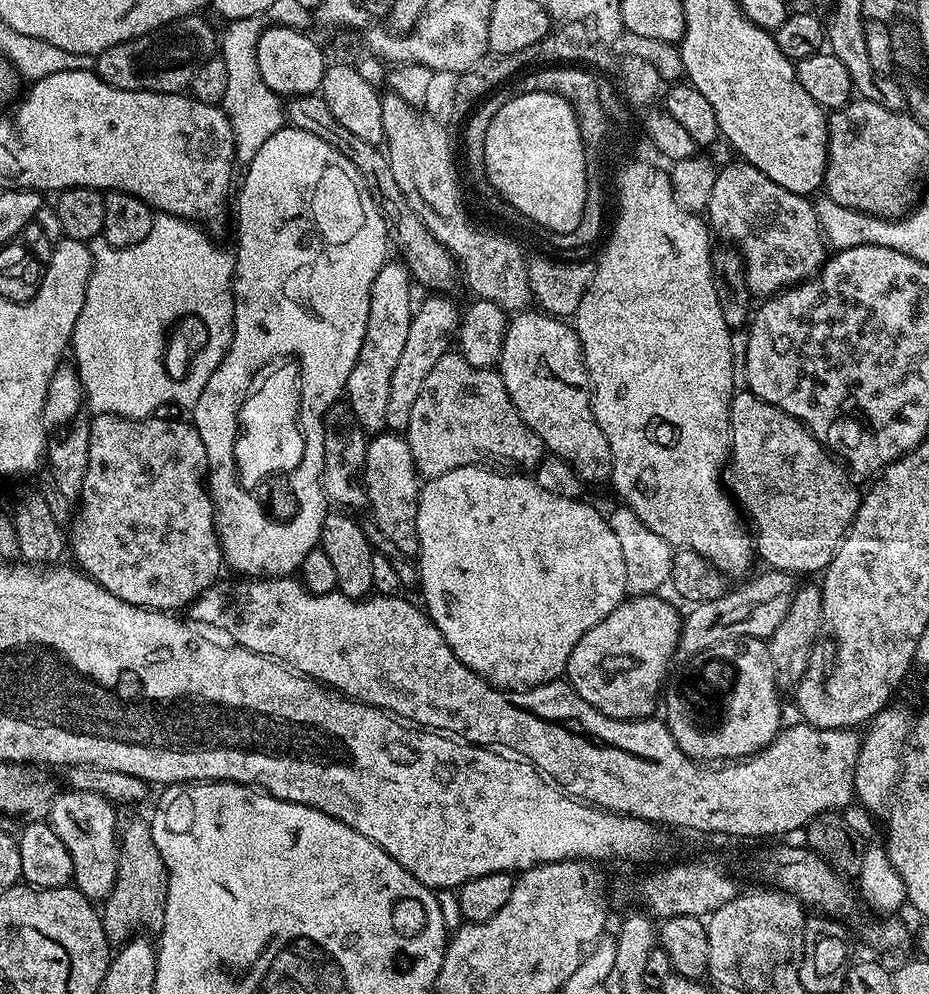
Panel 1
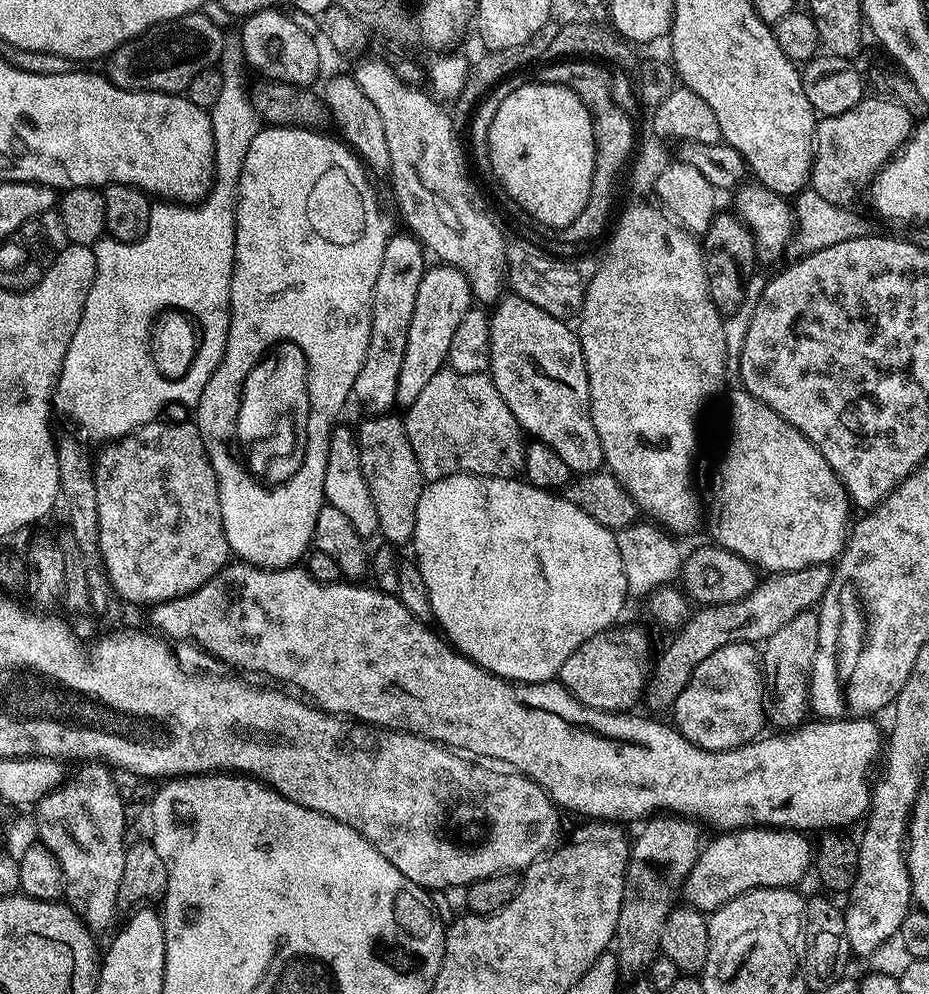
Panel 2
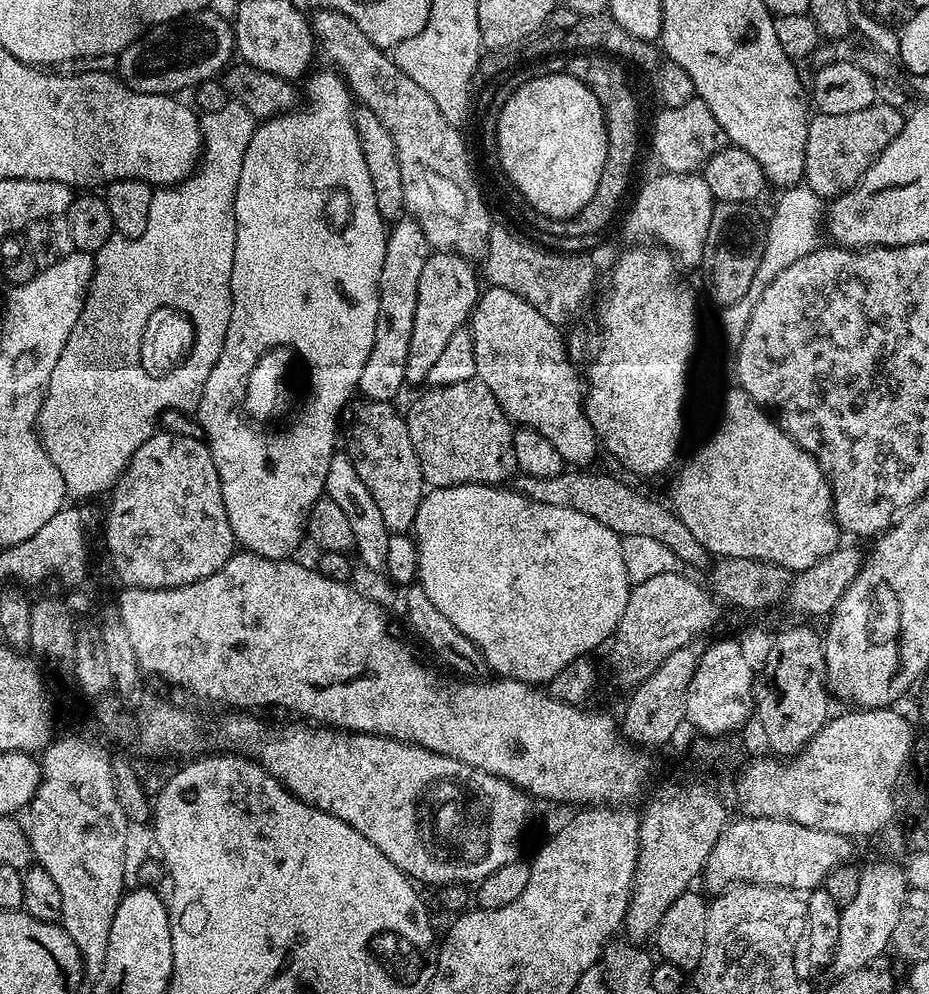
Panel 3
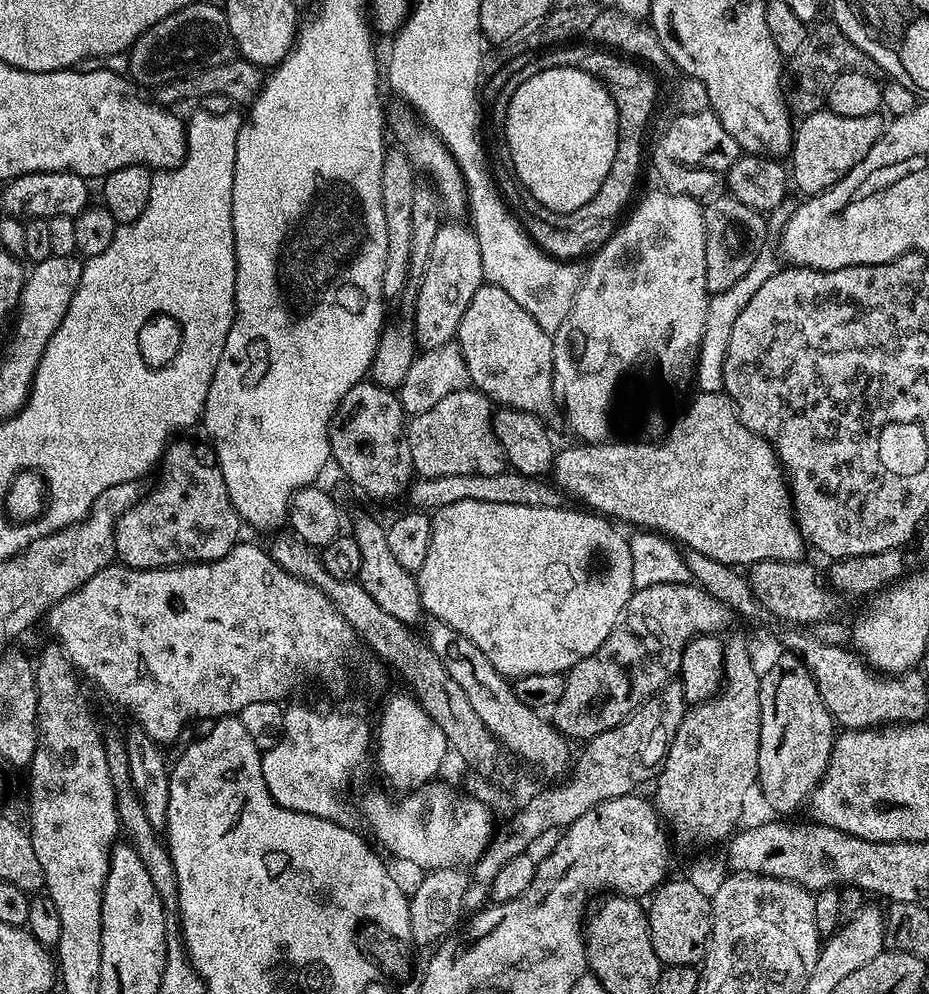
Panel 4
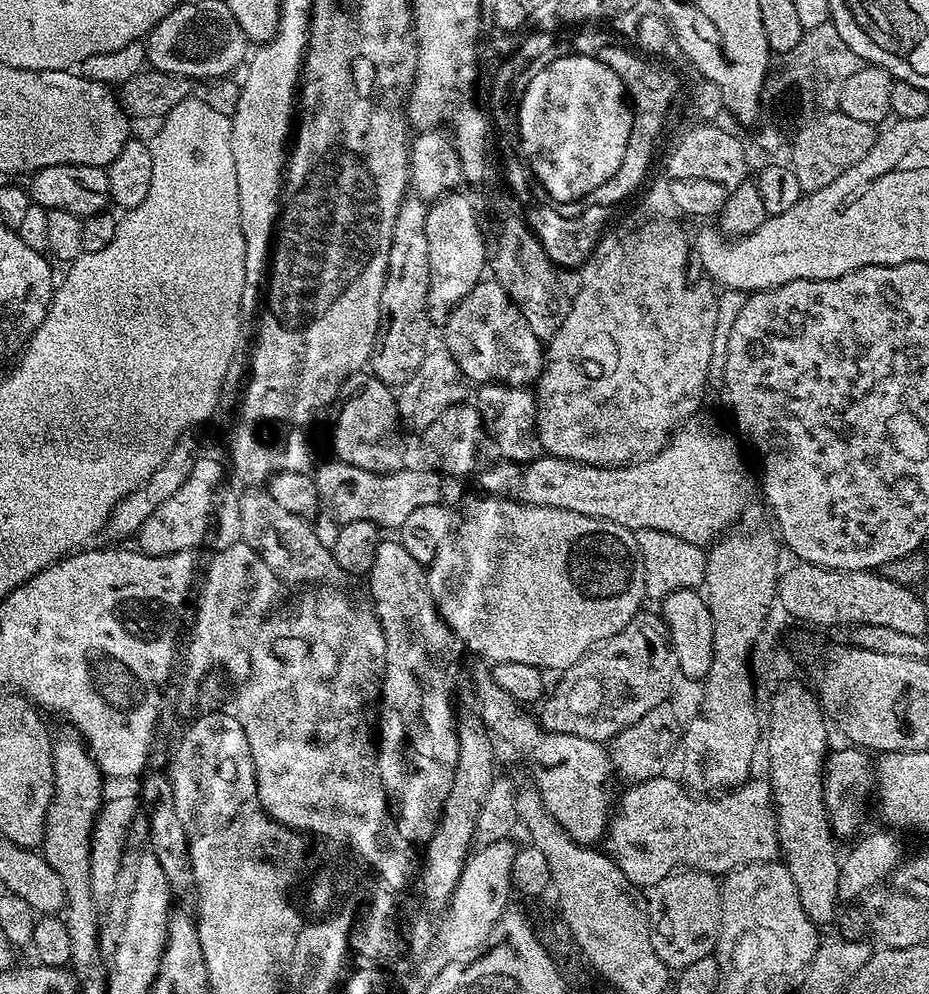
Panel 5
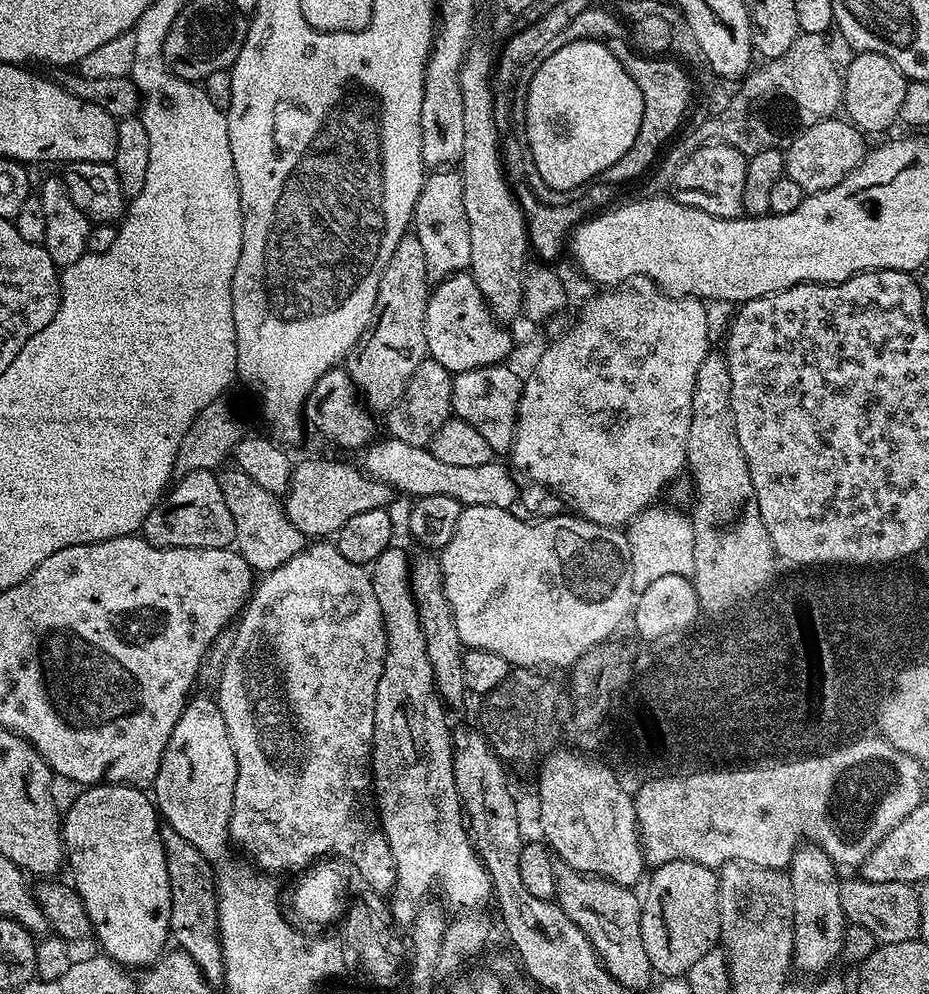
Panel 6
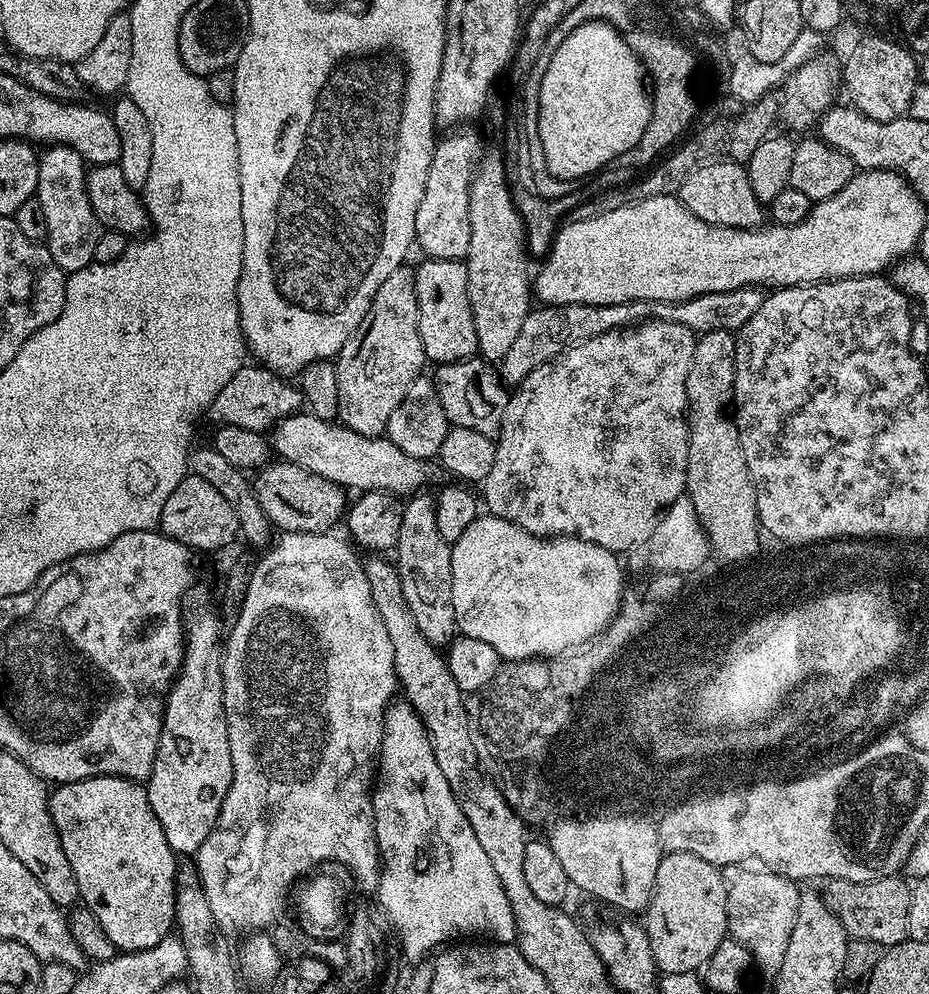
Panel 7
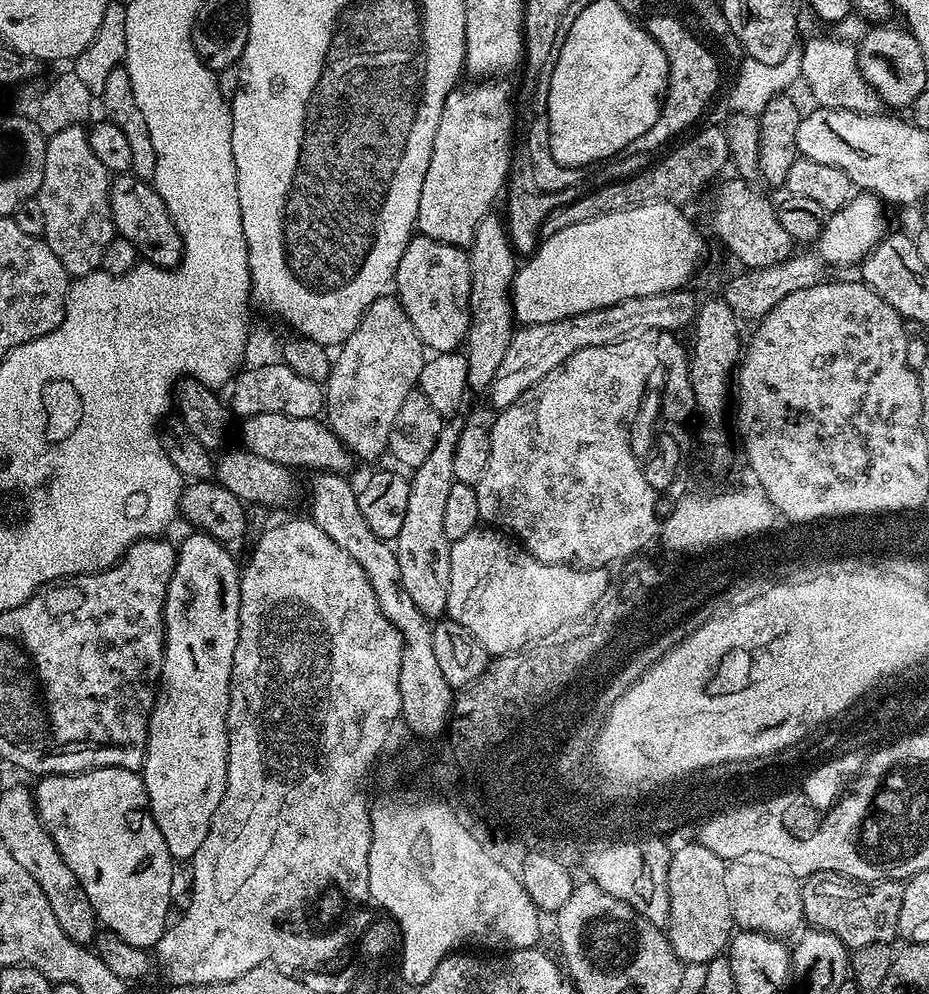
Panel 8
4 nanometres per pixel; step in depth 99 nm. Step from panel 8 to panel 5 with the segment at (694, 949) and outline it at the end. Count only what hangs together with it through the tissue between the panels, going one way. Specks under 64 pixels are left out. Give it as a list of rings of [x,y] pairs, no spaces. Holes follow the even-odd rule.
[[[677,870],[662,878],[646,892],[646,911],[648,914],[648,933],[654,954],[670,970],[679,970],[706,958],[716,951],[716,939],[720,933],[720,886],[715,875],[695,870]]]

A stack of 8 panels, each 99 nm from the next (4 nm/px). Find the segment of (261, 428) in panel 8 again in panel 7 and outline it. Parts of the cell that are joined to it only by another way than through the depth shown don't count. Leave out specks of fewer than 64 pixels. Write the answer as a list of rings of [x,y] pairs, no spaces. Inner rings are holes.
[[[304,410],[287,416],[285,420],[280,421],[275,428],[271,429],[270,448],[279,459],[290,462],[302,470],[310,470],[310,474],[318,474],[318,478],[326,478],[330,482],[339,484],[345,490],[356,488],[357,493],[393,492],[396,496],[407,498],[427,489],[424,488],[427,484],[434,483],[439,476],[442,476],[439,463],[410,458],[406,454],[402,454],[402,450],[398,450],[398,446],[394,446],[394,442],[390,442],[386,438],[362,436],[339,422],[323,420]]]

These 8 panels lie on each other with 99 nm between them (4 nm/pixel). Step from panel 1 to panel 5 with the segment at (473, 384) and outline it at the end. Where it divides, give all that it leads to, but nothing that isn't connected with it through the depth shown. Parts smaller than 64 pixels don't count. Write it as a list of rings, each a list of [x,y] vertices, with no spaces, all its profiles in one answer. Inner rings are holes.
[[[472,402],[456,404],[446,410],[446,414],[434,418],[434,422],[430,422],[428,429],[422,433],[422,440],[424,452],[428,455],[427,463],[447,476],[475,477],[483,468],[491,468],[498,460],[496,447],[484,429],[480,410]]]

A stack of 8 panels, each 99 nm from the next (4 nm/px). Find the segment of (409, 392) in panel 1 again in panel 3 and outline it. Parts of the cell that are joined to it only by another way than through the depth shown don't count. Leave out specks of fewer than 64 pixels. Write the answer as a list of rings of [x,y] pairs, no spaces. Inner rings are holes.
[[[433,251],[429,255],[426,266],[422,266],[422,278],[418,278],[418,302],[414,306],[414,331],[410,333],[410,354],[406,354],[406,381],[411,384],[424,384],[427,381],[434,362],[442,354],[442,349],[450,343],[454,330],[465,327],[469,323],[472,310],[480,298],[481,285],[476,285],[476,272],[471,259],[465,259],[458,253]]]

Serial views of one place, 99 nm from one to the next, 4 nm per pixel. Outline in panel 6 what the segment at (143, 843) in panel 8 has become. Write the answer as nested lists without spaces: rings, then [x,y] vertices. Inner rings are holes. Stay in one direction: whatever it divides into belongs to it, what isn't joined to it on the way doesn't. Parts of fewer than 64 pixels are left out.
[[[94,784],[83,789],[84,792],[72,805],[69,806],[68,812],[62,816],[62,839],[64,842],[64,851],[66,853],[66,864],[70,869],[72,867],[71,883],[74,885],[76,892],[82,898],[82,902],[86,906],[86,914],[92,923],[92,930],[95,939],[100,939],[103,955],[109,956],[111,960],[117,964],[124,965],[129,970],[147,969],[149,966],[156,963],[166,951],[166,945],[169,943],[170,933],[170,877],[166,874],[166,854],[164,847],[160,841],[161,821],[158,819],[158,813],[153,797],[148,796],[143,787],[133,786],[130,784]]]

